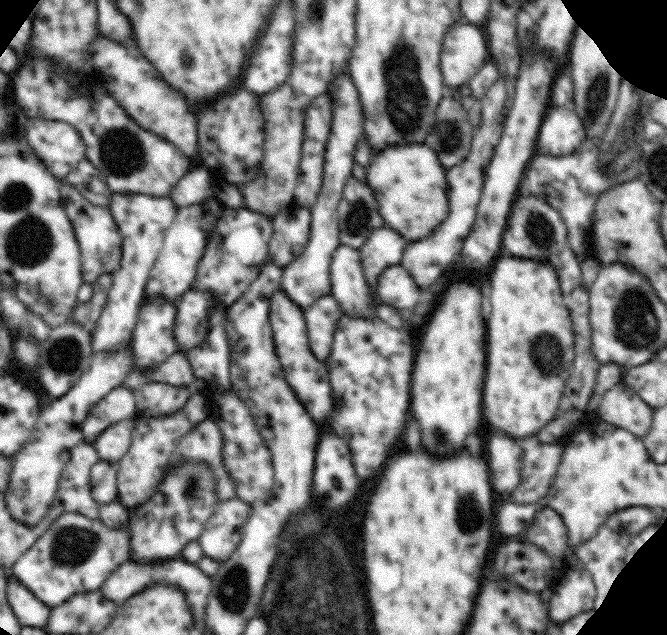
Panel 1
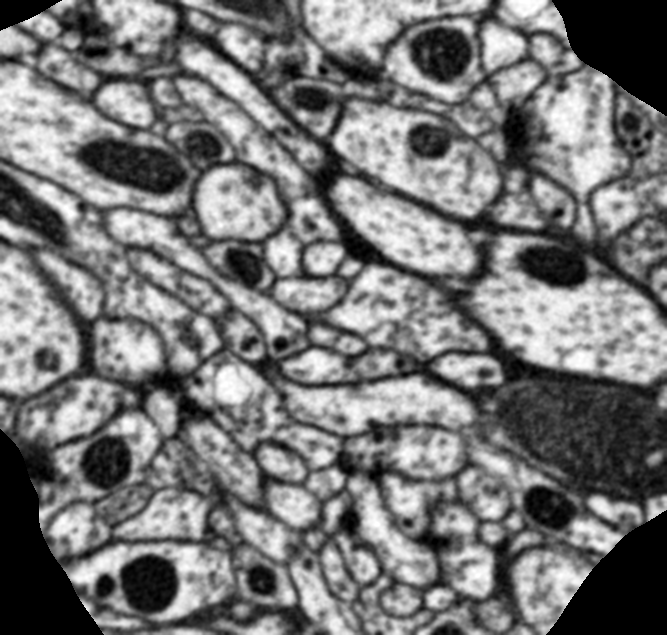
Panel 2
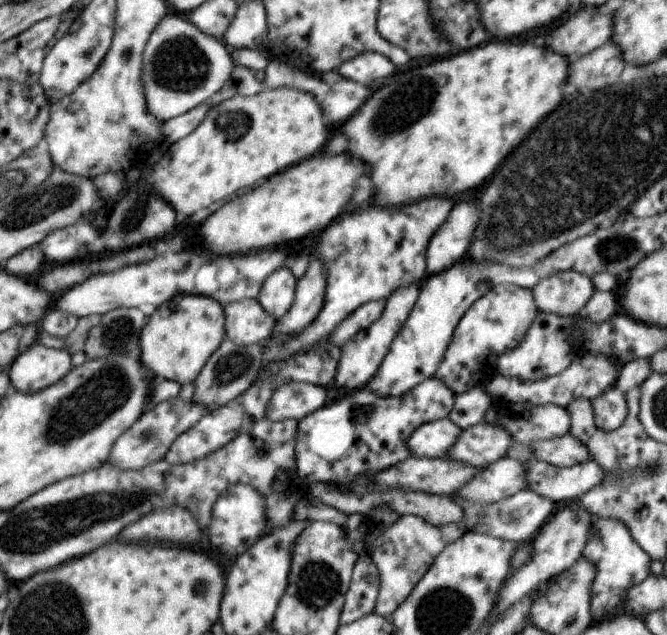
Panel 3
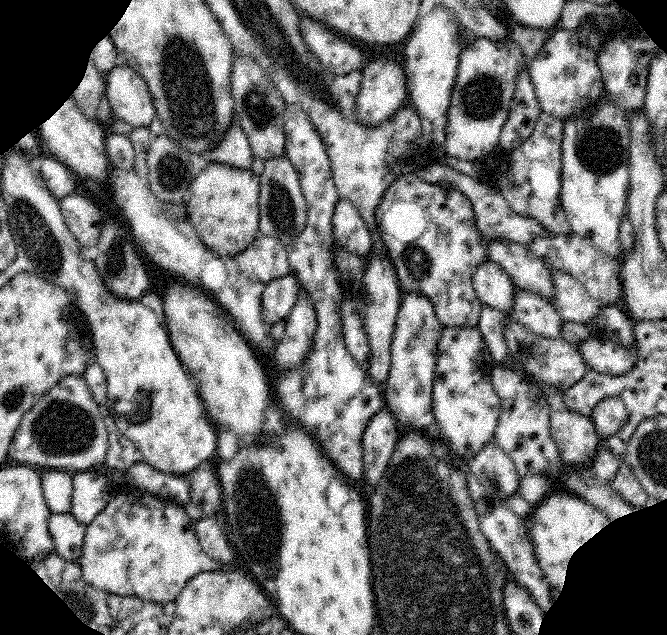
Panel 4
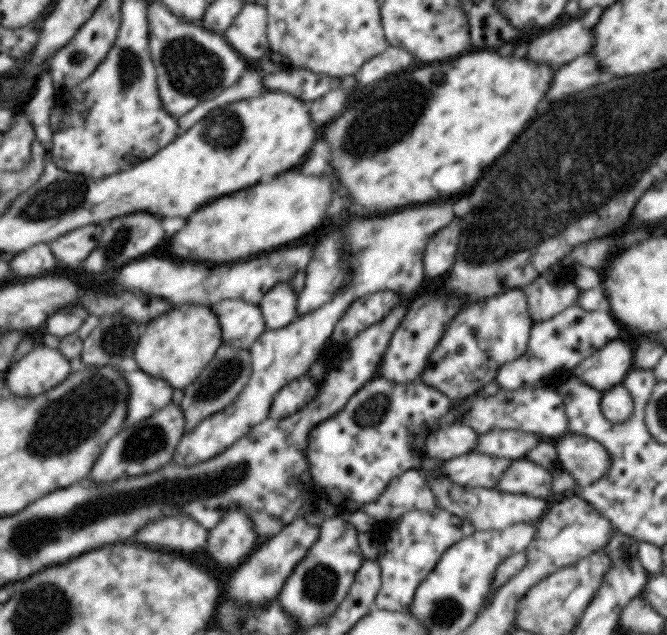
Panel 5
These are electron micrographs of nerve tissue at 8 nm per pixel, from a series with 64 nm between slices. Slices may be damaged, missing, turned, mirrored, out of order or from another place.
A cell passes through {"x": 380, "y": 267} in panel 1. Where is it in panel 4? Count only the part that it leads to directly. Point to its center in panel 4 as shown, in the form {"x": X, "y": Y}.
{"x": 265, "y": 260}

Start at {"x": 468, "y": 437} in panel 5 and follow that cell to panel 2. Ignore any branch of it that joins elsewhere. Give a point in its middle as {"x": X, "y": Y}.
{"x": 279, "y": 465}

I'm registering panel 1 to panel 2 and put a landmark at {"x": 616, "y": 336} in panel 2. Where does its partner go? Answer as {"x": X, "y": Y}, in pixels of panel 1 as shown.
{"x": 421, "y": 591}

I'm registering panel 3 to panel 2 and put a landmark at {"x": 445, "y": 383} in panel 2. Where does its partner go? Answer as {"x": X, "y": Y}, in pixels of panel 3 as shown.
{"x": 454, "y": 260}

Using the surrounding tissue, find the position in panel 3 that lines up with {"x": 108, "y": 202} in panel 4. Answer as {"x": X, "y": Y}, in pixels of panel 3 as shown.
{"x": 85, "y": 274}

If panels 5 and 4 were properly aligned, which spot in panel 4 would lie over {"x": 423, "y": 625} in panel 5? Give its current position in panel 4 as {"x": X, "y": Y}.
{"x": 590, "y": 127}

